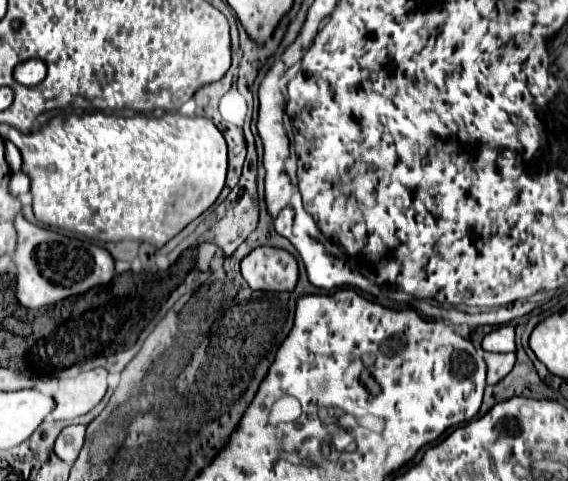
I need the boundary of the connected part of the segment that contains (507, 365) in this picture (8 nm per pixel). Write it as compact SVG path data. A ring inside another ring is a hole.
M486 351L484 361L486 361L486 367L488 367L486 381L488 381L488 385L494 385L512 371L516 355L514 353L488 353Z

